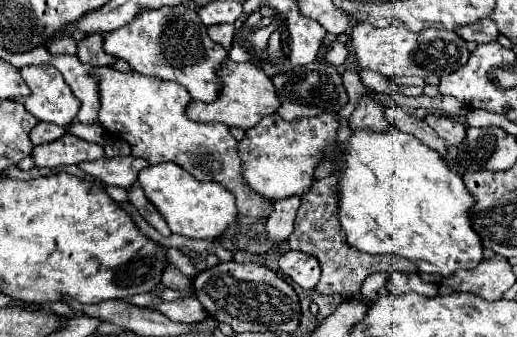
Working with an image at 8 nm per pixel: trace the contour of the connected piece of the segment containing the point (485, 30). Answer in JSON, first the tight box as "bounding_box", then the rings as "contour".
{"bounding_box":[456,18,500,42],"contour":[[[484,18],[480,22],[458,28],[456,34],[462,36],[466,42],[494,42],[498,40],[500,32],[496,30],[496,24],[490,18]]]}

